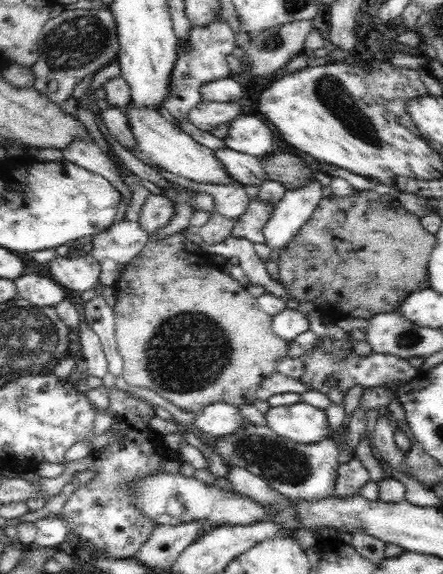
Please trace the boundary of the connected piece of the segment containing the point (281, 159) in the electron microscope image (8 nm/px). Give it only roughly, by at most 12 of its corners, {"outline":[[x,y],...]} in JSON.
{"outline":[[285,152],[262,159],[265,179],[295,190],[313,178],[311,167]]}

